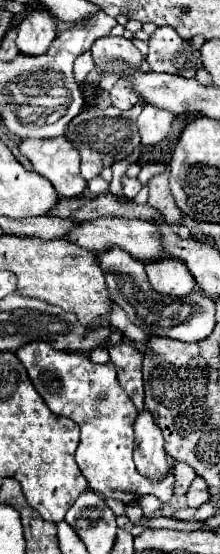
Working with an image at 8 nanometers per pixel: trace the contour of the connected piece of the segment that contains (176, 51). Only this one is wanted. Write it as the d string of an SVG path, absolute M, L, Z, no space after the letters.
M160 26L148 40L150 52L146 56L152 72L168 72L182 78L194 78L202 68L200 50L178 36L174 28Z

